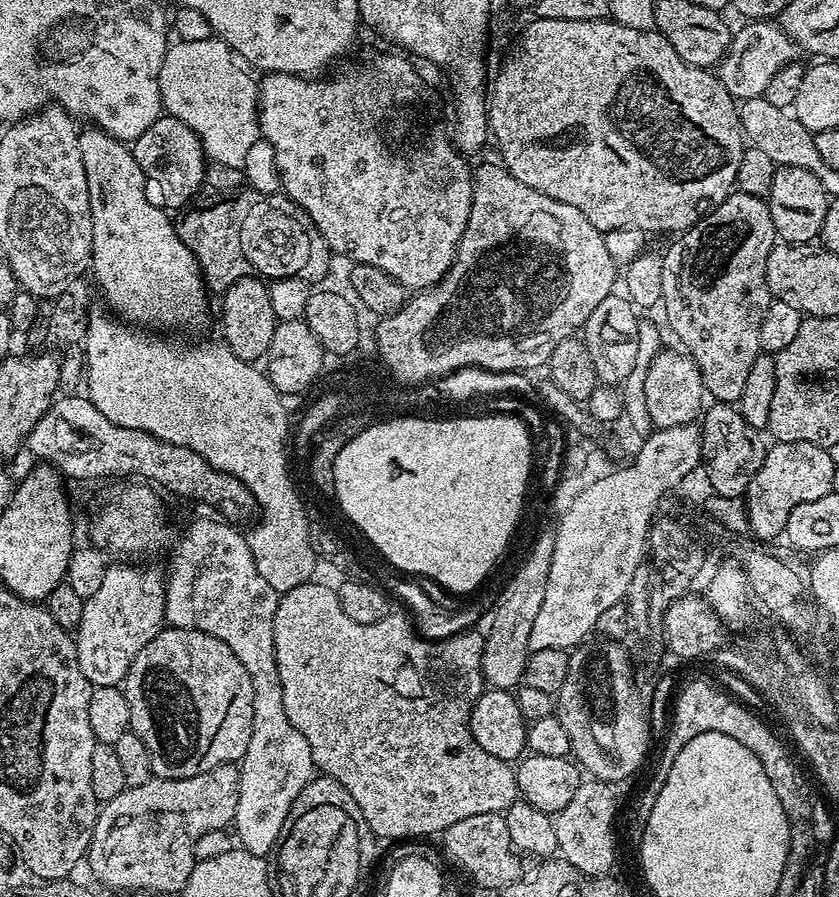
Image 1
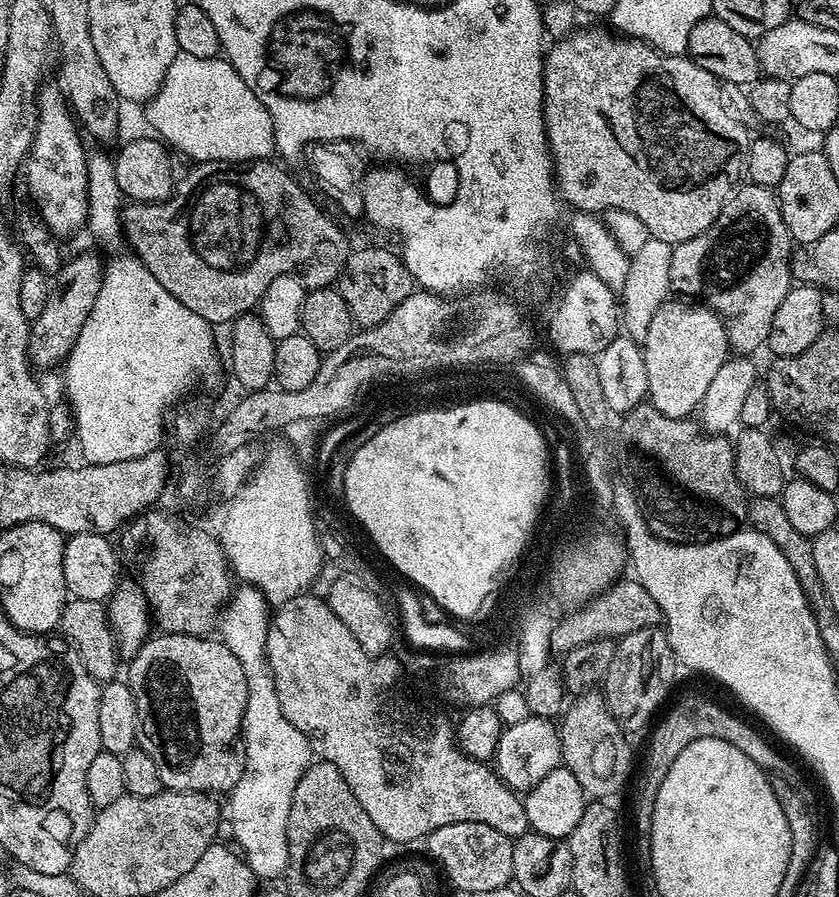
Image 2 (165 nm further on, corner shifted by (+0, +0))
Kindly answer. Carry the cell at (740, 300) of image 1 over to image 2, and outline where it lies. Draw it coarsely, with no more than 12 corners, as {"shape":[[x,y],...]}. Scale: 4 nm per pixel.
{"shape":[[745,183],[673,247],[672,292],[767,345],[794,287],[777,193]]}

